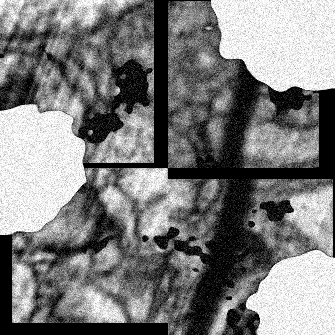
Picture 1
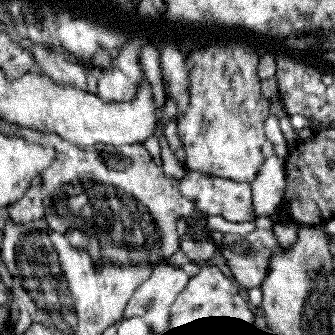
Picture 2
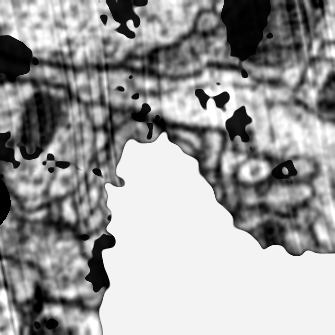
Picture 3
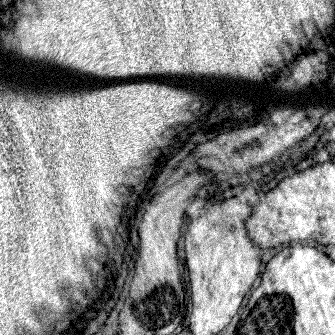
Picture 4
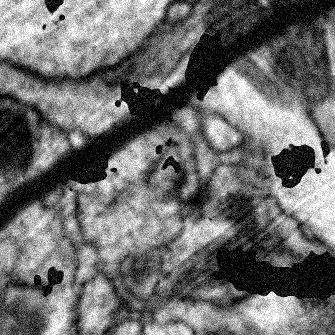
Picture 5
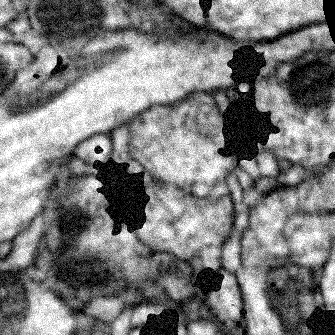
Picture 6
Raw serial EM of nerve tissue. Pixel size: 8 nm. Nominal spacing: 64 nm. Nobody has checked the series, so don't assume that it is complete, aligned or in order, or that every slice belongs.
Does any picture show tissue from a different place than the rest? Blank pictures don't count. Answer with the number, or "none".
4

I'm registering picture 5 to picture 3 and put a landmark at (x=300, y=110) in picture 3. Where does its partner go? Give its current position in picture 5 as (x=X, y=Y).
(x=251, y=67)

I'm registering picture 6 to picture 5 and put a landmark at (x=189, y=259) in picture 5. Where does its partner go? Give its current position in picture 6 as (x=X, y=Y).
(x=127, y=266)

